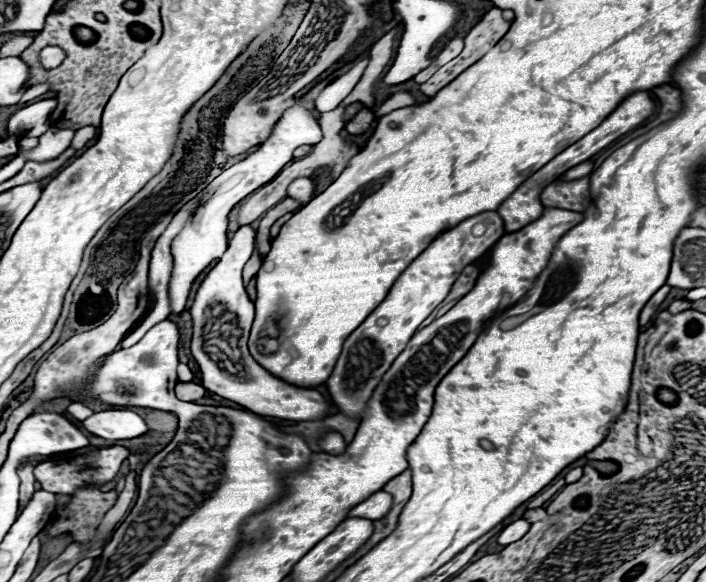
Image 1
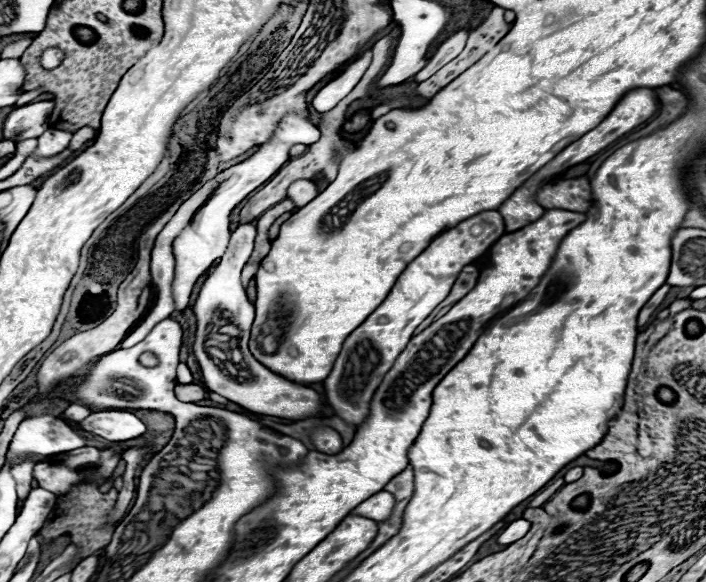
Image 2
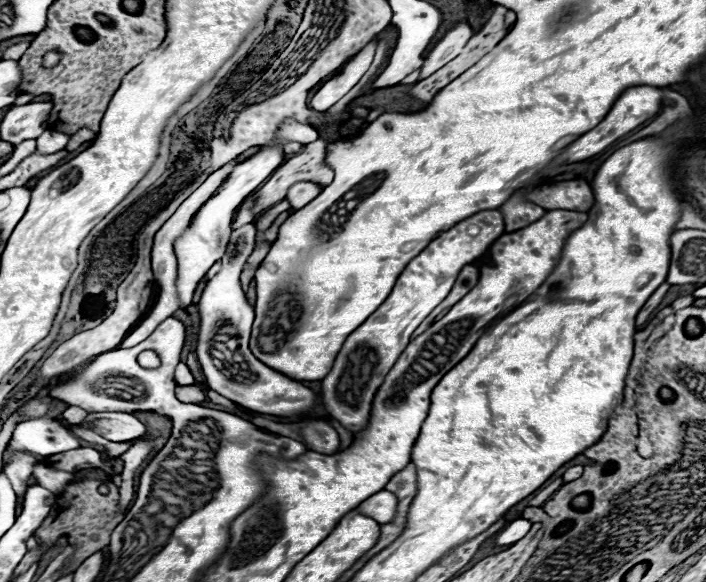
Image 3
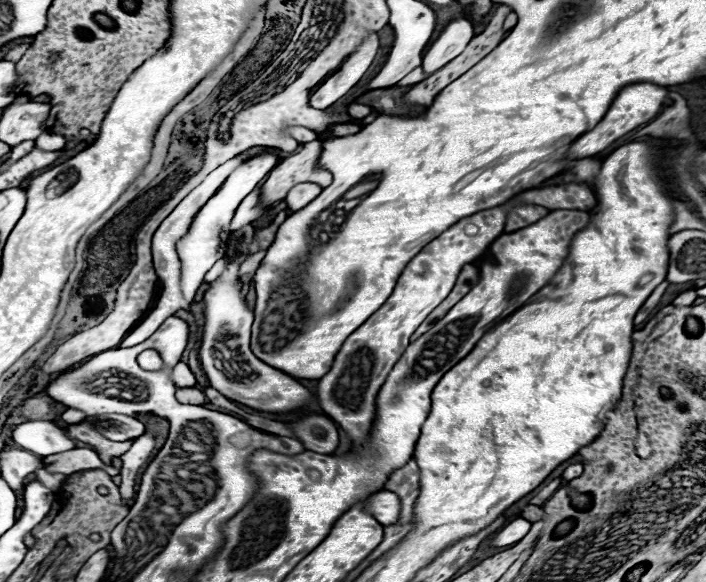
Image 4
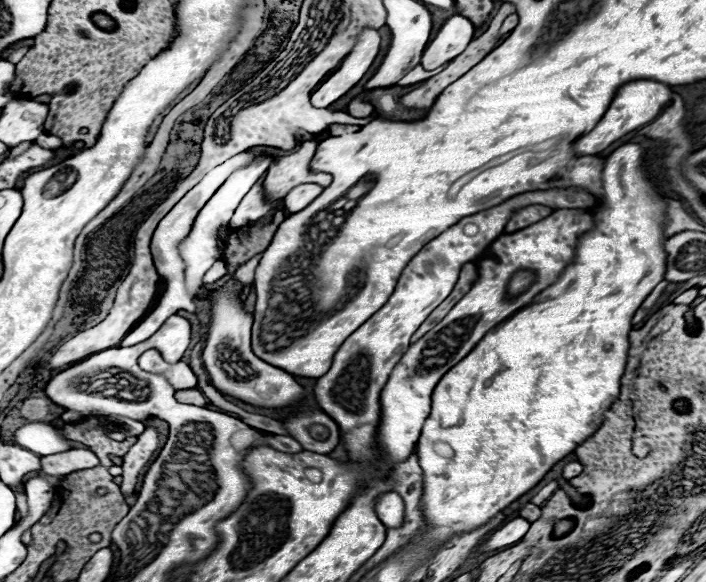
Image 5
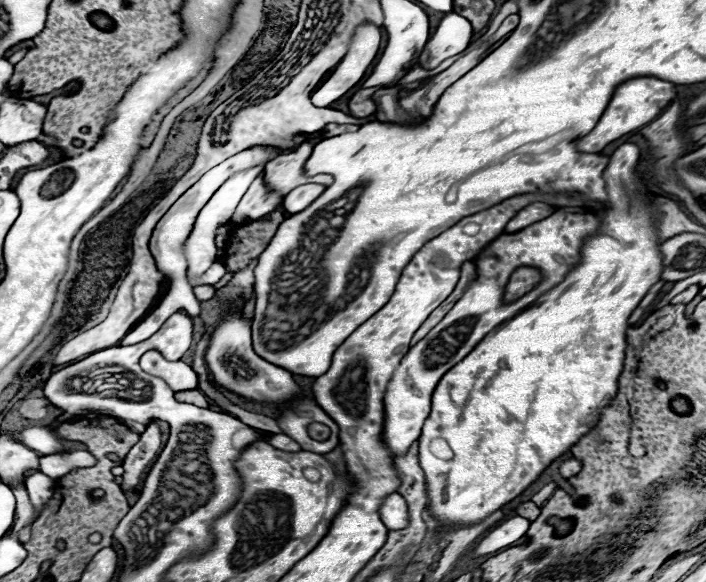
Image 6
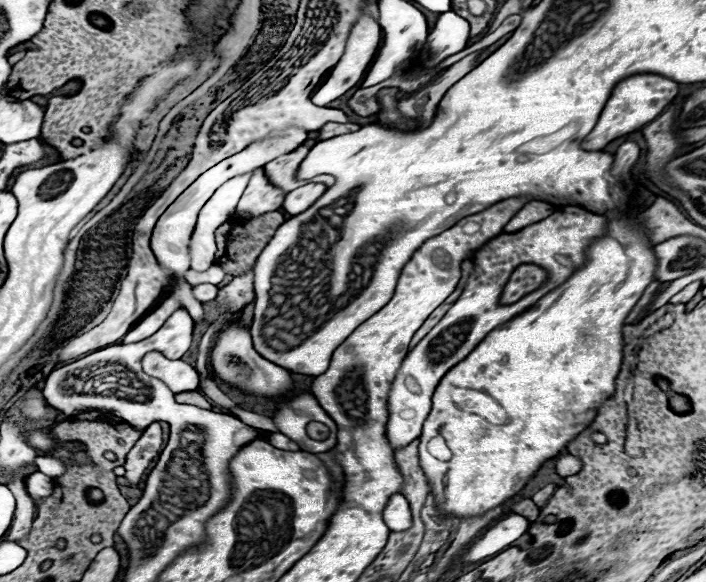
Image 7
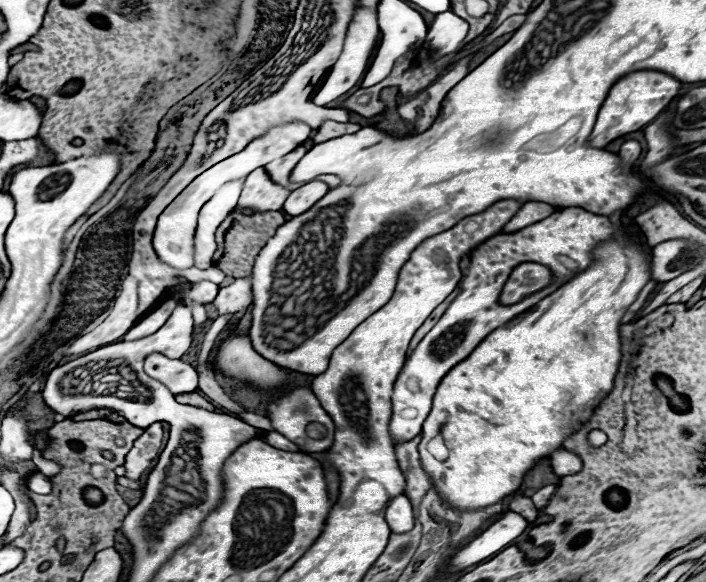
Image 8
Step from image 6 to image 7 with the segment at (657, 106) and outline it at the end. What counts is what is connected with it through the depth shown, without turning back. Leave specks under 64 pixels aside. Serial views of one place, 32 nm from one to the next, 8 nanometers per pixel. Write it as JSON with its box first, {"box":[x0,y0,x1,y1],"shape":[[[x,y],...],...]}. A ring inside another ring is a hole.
{"box":[582,74,678,150],"shape":[[[632,74],[624,80],[620,80],[620,84],[614,86],[604,110],[600,112],[600,118],[598,118],[594,130],[582,142],[582,148],[602,150],[612,140],[616,140],[624,134],[630,134],[634,130],[640,130],[642,126],[652,122],[676,98],[676,94],[678,94],[678,82],[664,78],[660,74]]]}

